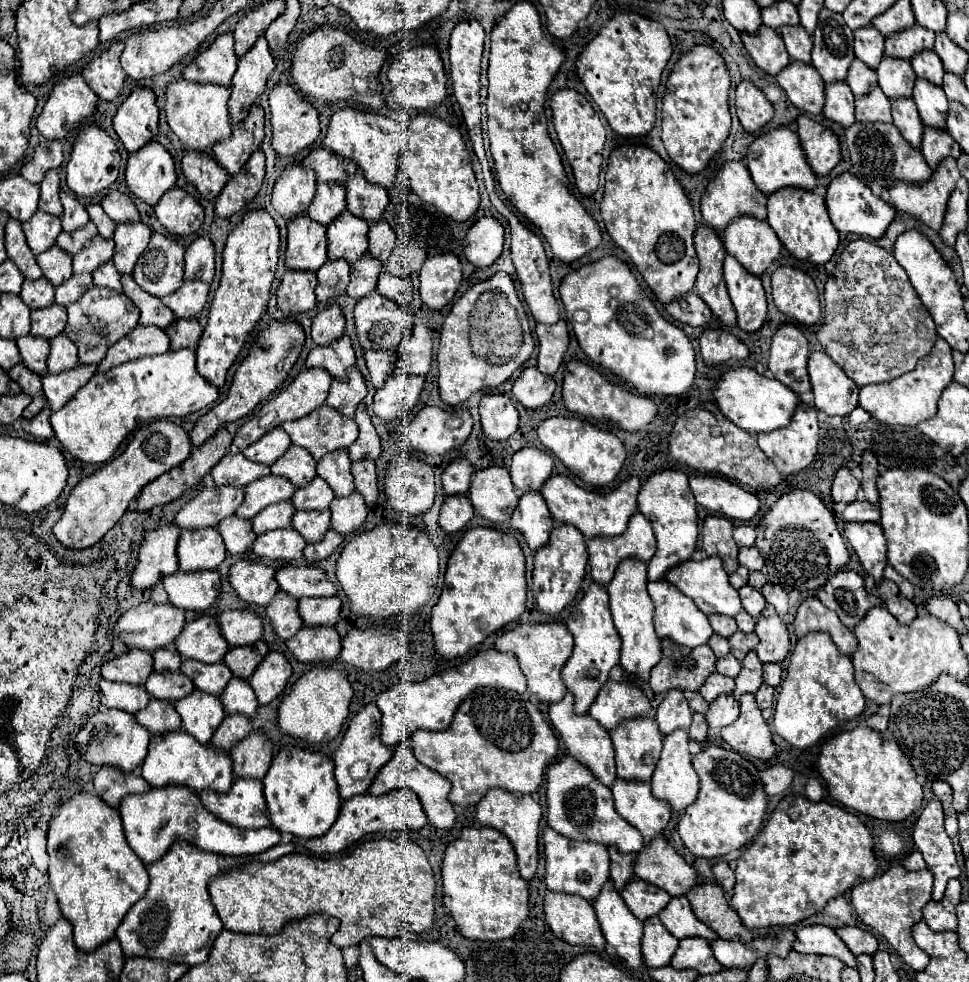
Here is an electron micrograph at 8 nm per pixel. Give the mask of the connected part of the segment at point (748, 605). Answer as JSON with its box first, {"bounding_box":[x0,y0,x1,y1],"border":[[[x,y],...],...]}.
{"bounding_box":[738,586,766,618],"border":[[[744,586],[744,588],[740,588],[738,592],[740,592],[740,598],[742,598],[744,610],[748,610],[750,616],[758,618],[758,616],[762,614],[762,610],[766,608],[764,596],[762,596],[756,588],[752,588],[752,586]]]}

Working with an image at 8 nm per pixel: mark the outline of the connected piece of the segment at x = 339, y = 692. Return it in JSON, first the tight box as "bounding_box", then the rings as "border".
{"bounding_box":[278,666,352,746],"border":[[[328,666],[312,668],[310,672],[306,672],[296,680],[290,694],[284,696],[284,700],[280,702],[278,728],[282,734],[302,740],[310,746],[328,744],[340,734],[342,724],[348,718],[350,700],[352,700],[352,686],[344,672]]]}

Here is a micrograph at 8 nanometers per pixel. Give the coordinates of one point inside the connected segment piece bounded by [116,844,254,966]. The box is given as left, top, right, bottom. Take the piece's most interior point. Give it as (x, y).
(172, 922)

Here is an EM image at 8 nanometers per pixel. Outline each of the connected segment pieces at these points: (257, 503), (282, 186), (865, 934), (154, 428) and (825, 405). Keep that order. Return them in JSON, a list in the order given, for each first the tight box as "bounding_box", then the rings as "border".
[{"bounding_box":[236,474,294,520],"border":[[[270,474],[264,480],[256,480],[256,484],[248,484],[248,488],[244,488],[244,492],[246,492],[246,496],[244,496],[244,502],[240,504],[240,508],[236,510],[236,516],[252,520],[266,506],[278,504],[278,502],[288,502],[294,494],[294,488],[288,480]]]},{"bounding_box":[272,166,316,220],"border":[[[288,166],[274,184],[272,206],[284,220],[306,216],[316,196],[316,176],[302,166]]]},{"bounding_box":[836,926,878,956],"border":[[[858,926],[838,928],[836,934],[844,940],[844,944],[848,946],[848,950],[850,950],[854,956],[860,956],[860,954],[870,954],[870,956],[874,956],[876,950],[878,950],[876,938],[874,938],[868,930],[862,930],[862,928],[858,928]]]},{"bounding_box":[54,420,192,550],"border":[[[154,420],[142,426],[118,458],[112,458],[104,468],[76,484],[68,496],[62,518],[54,526],[54,536],[66,548],[82,550],[94,546],[122,518],[140,490],[164,472],[180,466],[190,456],[190,448],[192,444],[188,434],[174,422]]]},{"bounding_box":[808,352,858,416],"border":[[[812,352],[808,374],[818,410],[830,416],[846,416],[858,406],[858,386],[828,354]]]}]

